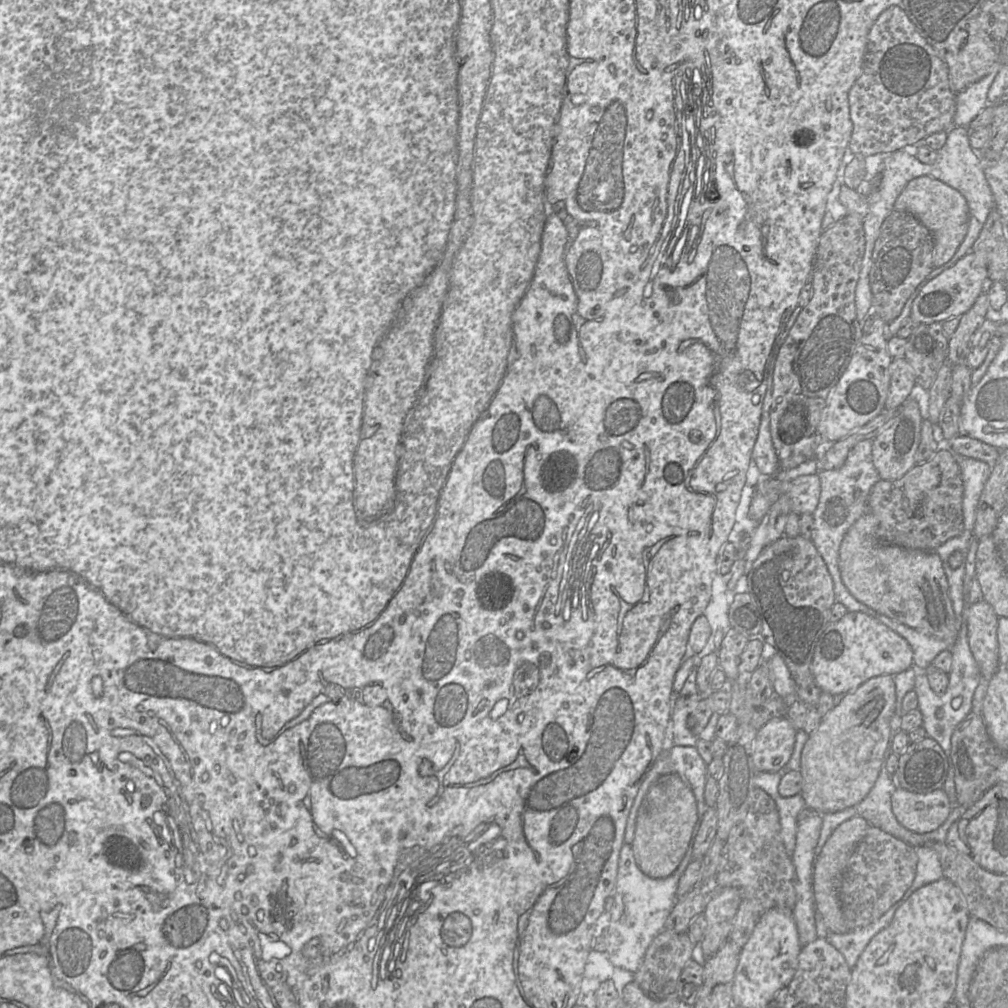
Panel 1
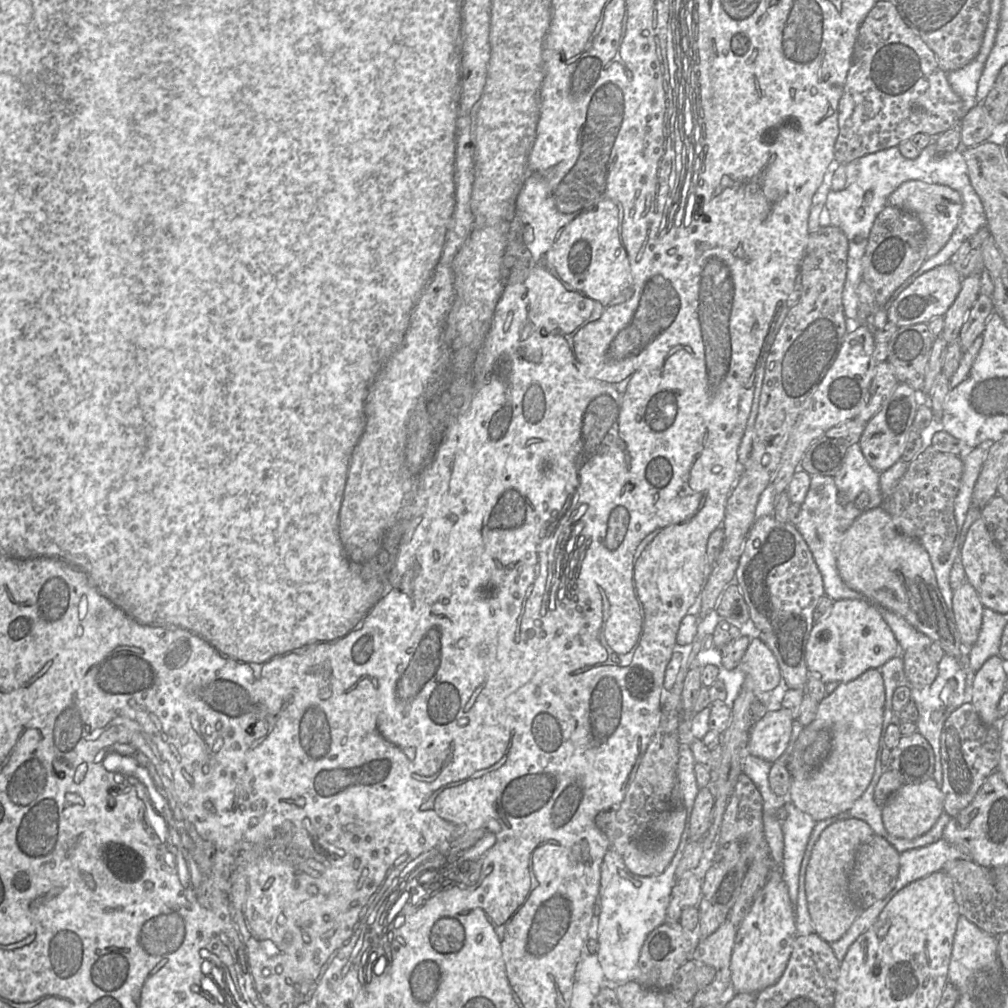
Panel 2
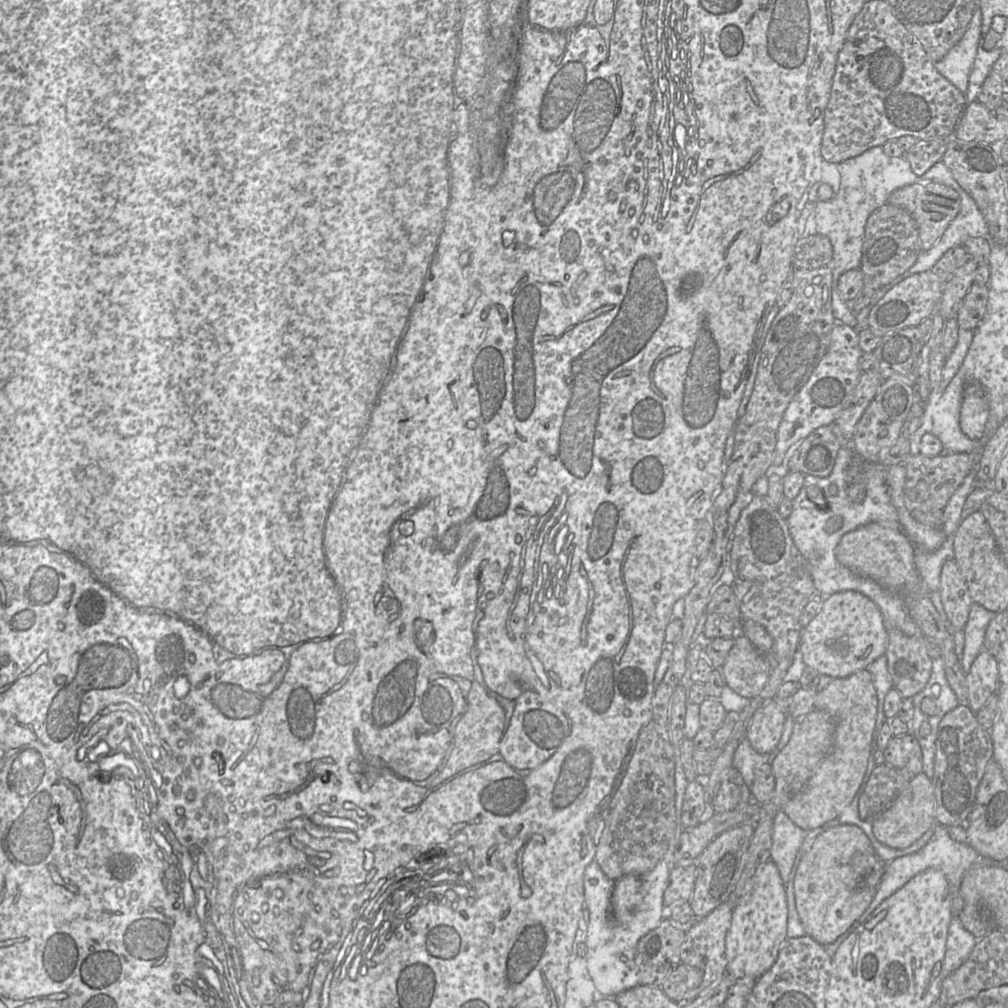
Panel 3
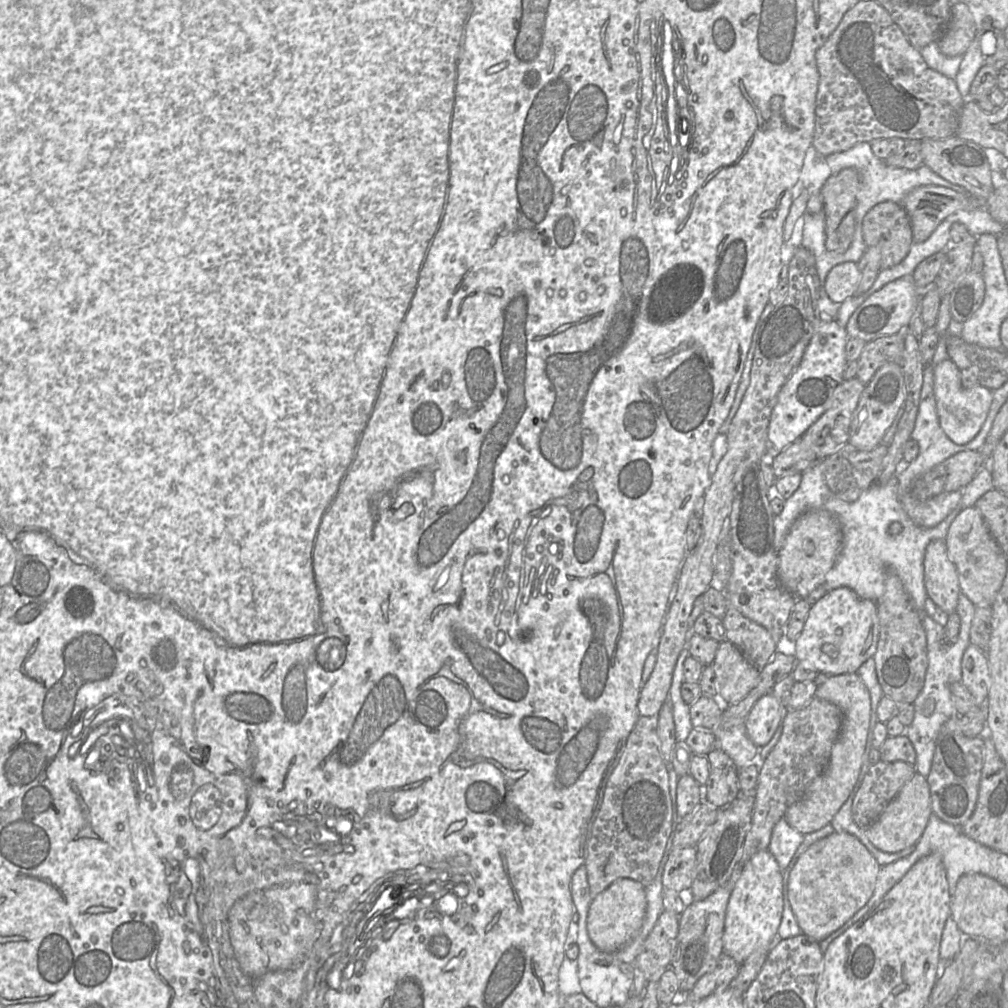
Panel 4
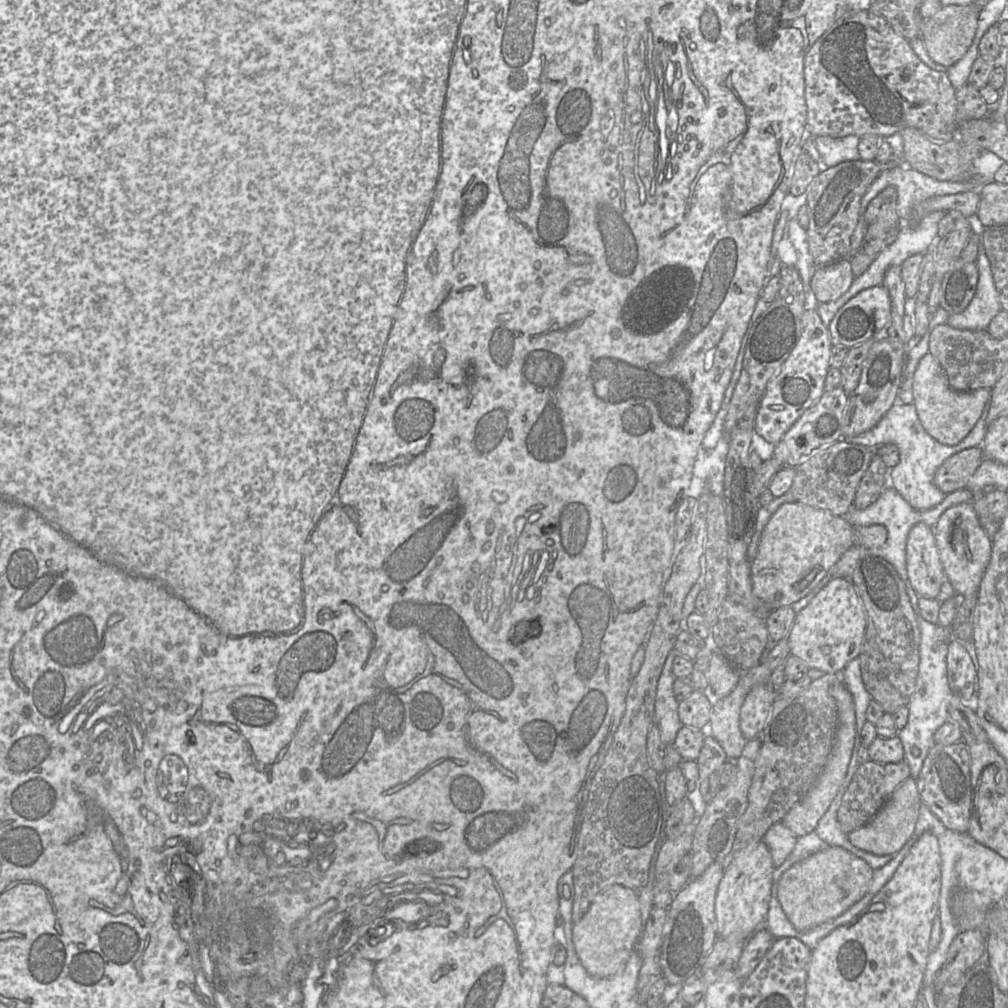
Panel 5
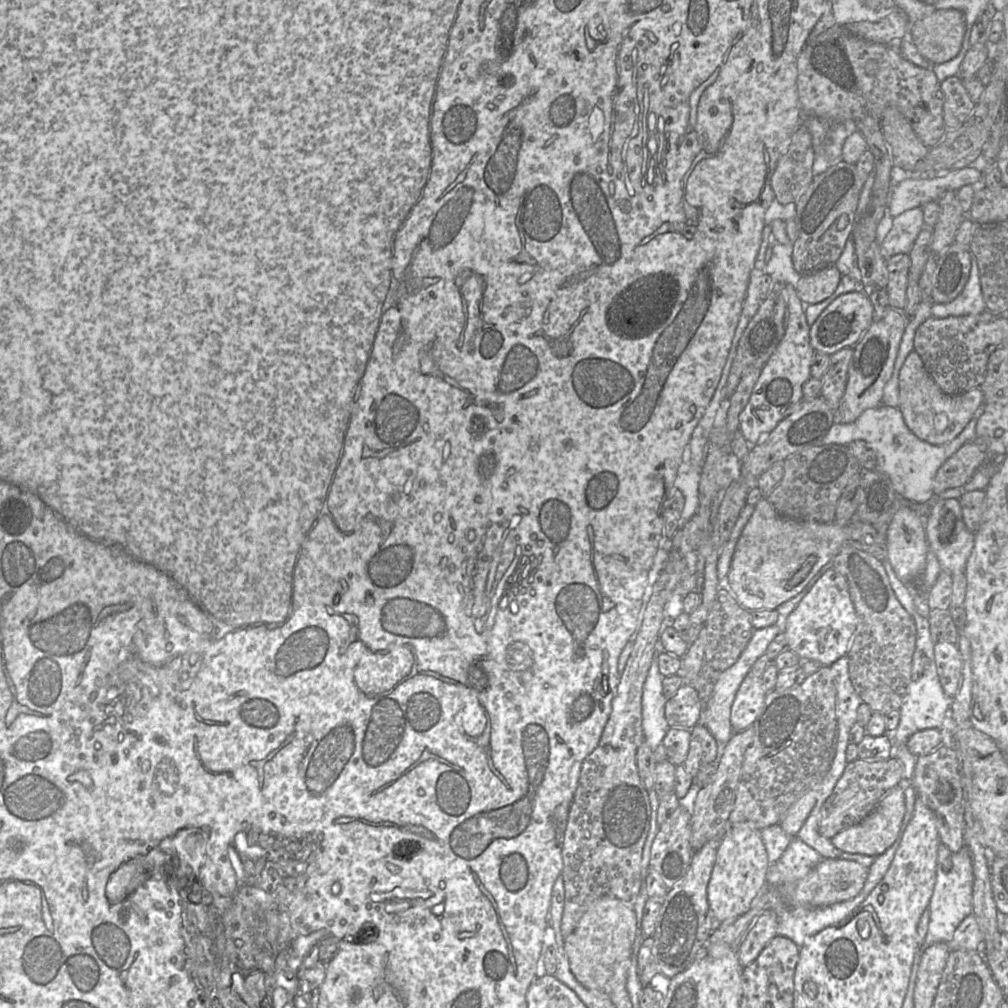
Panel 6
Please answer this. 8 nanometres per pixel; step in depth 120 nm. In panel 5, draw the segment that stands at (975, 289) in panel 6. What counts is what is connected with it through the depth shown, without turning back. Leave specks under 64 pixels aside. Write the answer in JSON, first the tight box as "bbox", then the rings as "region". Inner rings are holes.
{"bbox":[948,224,1002,330],"region":[[[975,224],[977,228],[979,228],[979,245],[978,245],[978,257],[976,260],[976,265],[978,268],[978,284],[976,293],[971,300],[968,307],[961,313],[951,314],[948,319],[948,324],[956,329],[967,329],[967,330],[988,330],[989,324],[991,320],[1002,311],[1000,296],[995,287],[993,274],[990,267],[990,261],[985,253],[985,250],[980,243],[980,228],[988,228],[988,227],[979,227]]]}

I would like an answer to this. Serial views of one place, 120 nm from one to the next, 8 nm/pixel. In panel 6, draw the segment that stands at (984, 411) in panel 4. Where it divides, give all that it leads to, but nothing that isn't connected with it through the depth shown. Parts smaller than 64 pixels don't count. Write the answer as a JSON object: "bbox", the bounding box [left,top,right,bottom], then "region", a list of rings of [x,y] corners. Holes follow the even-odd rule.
{"bbox":[899,351,984,445],"region":[[[912,351],[899,373],[899,410],[908,428],[919,439],[933,445],[946,444],[955,439],[984,405],[984,393],[974,388],[963,394],[948,395],[925,370],[919,354]]]}

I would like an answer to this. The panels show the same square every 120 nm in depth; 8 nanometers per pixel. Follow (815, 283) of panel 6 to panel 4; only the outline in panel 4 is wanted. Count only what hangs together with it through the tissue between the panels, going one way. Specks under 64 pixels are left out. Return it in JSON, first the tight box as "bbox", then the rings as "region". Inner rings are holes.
{"bbox":[824,262,860,304],"region":[[[854,262],[834,266],[827,274],[824,290],[829,298],[838,304],[856,295],[860,282],[860,271]]]}

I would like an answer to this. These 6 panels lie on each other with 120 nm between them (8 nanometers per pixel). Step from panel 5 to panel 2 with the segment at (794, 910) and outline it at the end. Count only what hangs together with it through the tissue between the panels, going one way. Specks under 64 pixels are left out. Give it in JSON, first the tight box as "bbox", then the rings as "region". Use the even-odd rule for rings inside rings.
{"bbox":[805,819,873,944],"region":[[[860,819],[840,820],[828,826],[812,848],[805,874],[807,905],[815,934],[829,944],[841,939],[863,911],[851,898],[849,877],[858,848],[873,834],[872,828]]]}

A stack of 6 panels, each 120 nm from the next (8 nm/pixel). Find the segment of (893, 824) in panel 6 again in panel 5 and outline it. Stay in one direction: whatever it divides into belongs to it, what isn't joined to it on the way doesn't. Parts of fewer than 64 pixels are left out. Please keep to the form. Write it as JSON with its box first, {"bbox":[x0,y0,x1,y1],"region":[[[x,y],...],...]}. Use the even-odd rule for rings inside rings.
{"bbox":[847,777,921,856],"region":[[[908,777],[893,791],[889,799],[866,825],[847,834],[856,848],[877,856],[896,854],[911,838],[919,816],[921,797],[916,780]]]}

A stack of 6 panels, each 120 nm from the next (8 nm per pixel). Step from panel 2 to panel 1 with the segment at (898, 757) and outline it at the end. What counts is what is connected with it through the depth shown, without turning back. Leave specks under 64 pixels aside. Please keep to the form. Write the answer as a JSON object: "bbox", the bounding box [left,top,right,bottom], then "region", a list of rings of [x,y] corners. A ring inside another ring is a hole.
{"bbox":[890,737,949,794],"region":[[[926,737],[919,742],[911,742],[906,750],[899,755],[898,770],[890,775],[896,789],[903,789],[913,793],[926,794],[943,789],[949,769],[949,759],[941,746],[934,739]]]}

